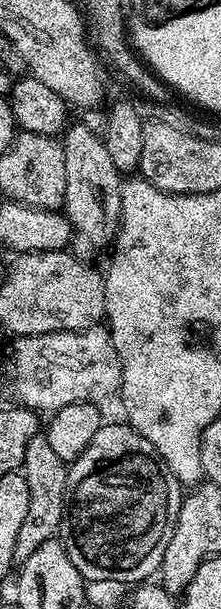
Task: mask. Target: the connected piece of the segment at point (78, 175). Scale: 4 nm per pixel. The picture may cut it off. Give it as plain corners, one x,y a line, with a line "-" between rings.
80,122
70,123
63,133
63,159
67,162
67,194
63,211
73,228
71,248
76,255
89,258
100,248
108,249
116,237
121,222
123,176
115,162
111,162
104,139

